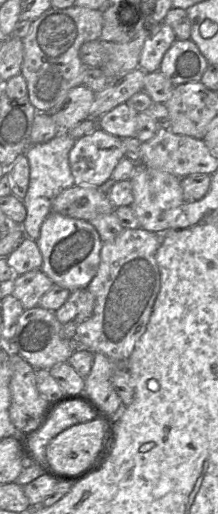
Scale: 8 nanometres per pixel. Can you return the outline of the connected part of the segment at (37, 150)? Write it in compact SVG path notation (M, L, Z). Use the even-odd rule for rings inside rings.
M62 132L49 142L30 145L26 150L25 155L29 162L30 174L27 193L22 199L26 208L26 218L21 225L26 237L35 241L39 238L41 225L52 212L53 199L63 190L75 185L69 164L69 152L75 142L75 139Z

